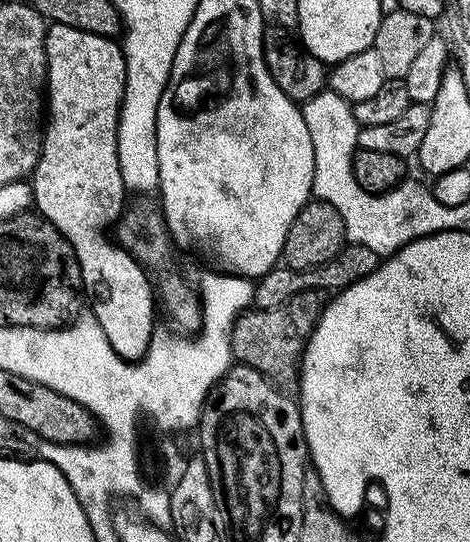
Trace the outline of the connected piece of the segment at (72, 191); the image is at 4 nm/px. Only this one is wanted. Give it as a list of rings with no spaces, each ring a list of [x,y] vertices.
[[[51,23],[47,28],[47,89],[45,92],[45,126],[43,129],[43,148],[41,149],[41,157],[35,166],[35,174],[30,176],[31,197],[33,207],[38,214],[52,223],[53,226],[69,241],[73,249],[77,261],[79,262],[79,282],[81,284],[82,294],[85,299],[91,302],[89,307],[90,314],[94,315],[96,321],[99,322],[99,333],[105,337],[105,341],[109,341],[112,355],[117,356],[119,360],[138,361],[143,358],[146,350],[149,349],[150,341],[157,330],[155,324],[155,311],[157,315],[157,291],[151,288],[152,276],[148,274],[142,263],[136,261],[131,256],[130,251],[116,242],[114,238],[107,236],[107,230],[112,230],[113,225],[118,224],[121,216],[124,214],[123,198],[129,191],[128,184],[123,182],[123,174],[121,173],[121,165],[117,157],[117,133],[119,132],[119,110],[123,104],[123,94],[125,93],[125,77],[127,76],[126,66],[119,67],[99,67],[99,63],[94,59],[94,55],[98,53],[101,39],[89,32],[83,32],[79,28],[73,28],[69,25],[61,23]]]

